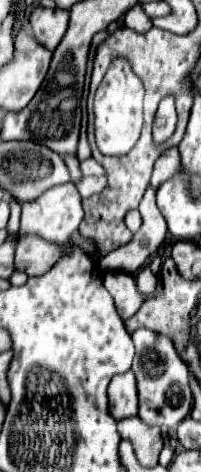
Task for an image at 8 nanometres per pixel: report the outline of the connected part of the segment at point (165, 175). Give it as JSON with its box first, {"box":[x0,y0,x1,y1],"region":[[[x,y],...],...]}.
{"box":[151,148,181,192],"region":[[[169,148],[161,154],[161,158],[155,162],[155,170],[153,170],[153,178],[151,178],[151,186],[157,192],[157,188],[165,182],[171,180],[173,176],[177,176],[181,166],[181,158],[179,158],[179,150],[177,148]]]}

